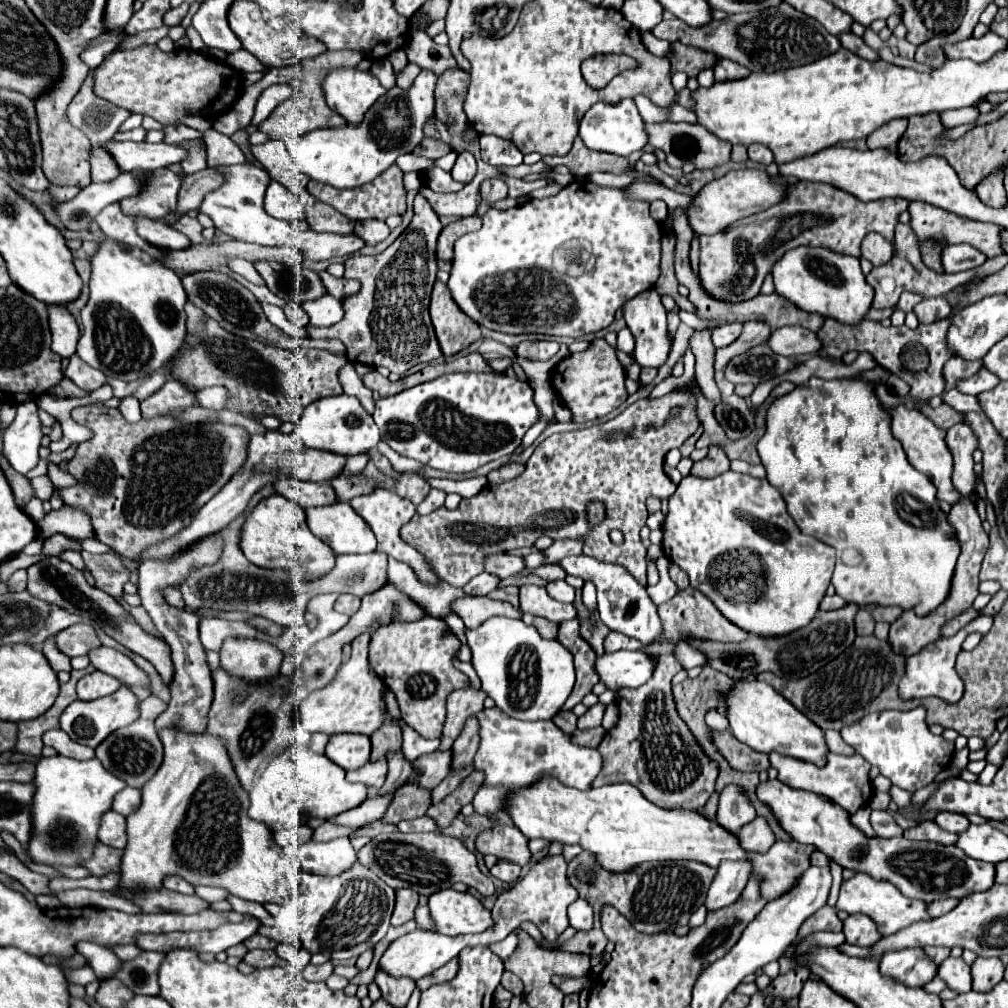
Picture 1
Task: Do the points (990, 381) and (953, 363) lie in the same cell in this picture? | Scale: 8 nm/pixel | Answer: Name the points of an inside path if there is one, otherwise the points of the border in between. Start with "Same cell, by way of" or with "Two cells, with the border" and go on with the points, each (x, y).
Two cells, with the border (956, 388), (957, 384), (961, 382), (961, 380), (971, 378), (971, 376), (974, 376), (978, 371), (980, 371), (982, 365)

